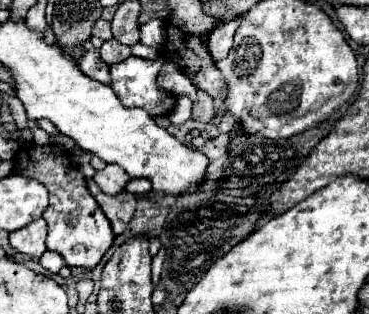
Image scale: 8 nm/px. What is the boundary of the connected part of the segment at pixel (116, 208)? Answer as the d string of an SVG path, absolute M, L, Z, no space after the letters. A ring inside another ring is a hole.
M93 178L87 180L87 188L89 188L91 196L99 202L101 210L105 212L105 216L109 218L109 222L113 226L113 232L121 234L127 228L127 224L133 218L133 214L135 214L137 198L133 194L129 194L129 192L121 192L121 194L109 196L109 194L105 194L105 192L101 192L97 188Z

